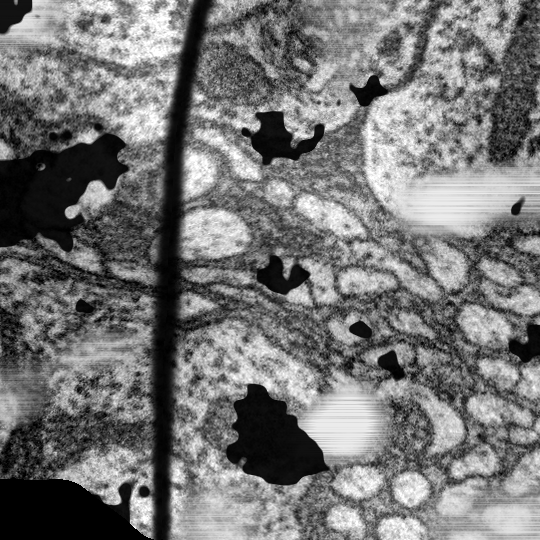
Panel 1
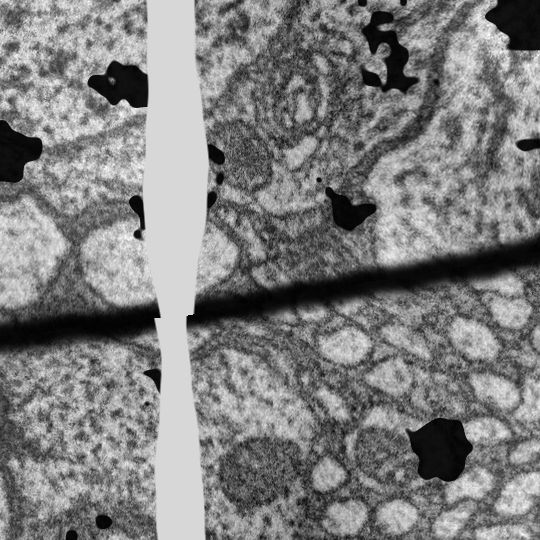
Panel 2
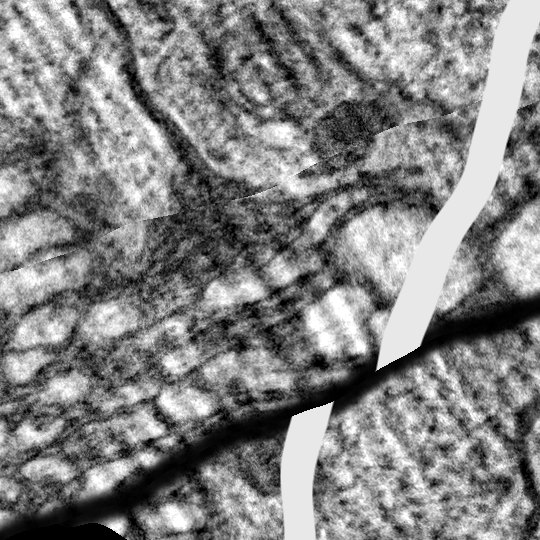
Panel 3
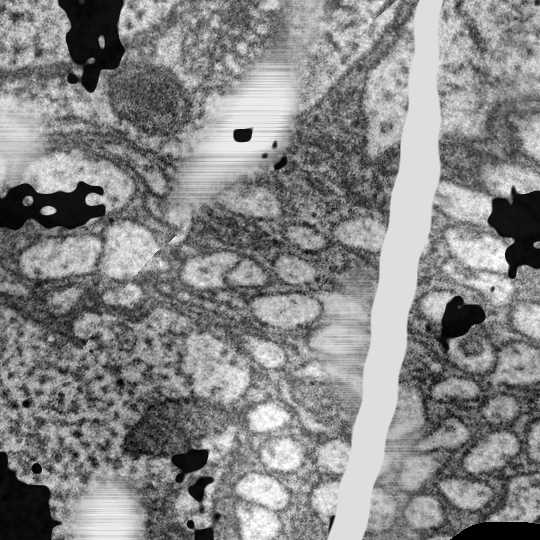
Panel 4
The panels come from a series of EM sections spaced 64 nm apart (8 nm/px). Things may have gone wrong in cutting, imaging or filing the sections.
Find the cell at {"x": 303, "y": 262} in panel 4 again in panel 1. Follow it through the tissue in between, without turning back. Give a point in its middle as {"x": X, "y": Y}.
{"x": 352, "y": 281}

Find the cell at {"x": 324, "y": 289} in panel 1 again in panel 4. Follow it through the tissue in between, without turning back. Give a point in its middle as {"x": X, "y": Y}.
{"x": 249, "y": 275}

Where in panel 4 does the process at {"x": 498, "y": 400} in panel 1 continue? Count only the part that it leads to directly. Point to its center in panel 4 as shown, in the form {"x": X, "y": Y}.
{"x": 451, "y": 389}

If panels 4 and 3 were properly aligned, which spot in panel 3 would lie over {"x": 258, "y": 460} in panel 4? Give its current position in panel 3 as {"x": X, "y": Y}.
{"x": 187, "y": 484}

